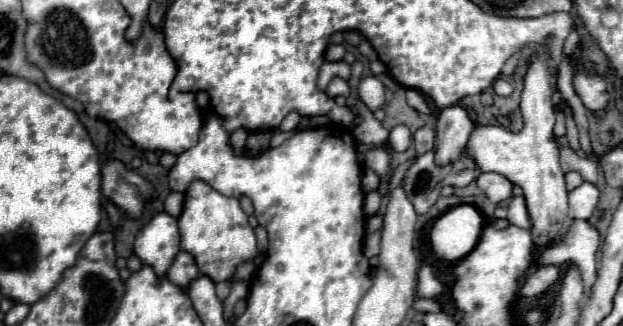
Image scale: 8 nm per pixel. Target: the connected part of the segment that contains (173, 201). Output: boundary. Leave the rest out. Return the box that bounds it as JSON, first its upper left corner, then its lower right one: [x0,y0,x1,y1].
[165,191,183,217]

